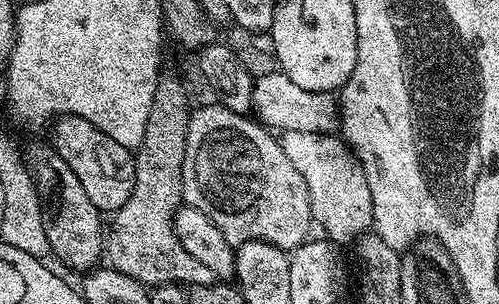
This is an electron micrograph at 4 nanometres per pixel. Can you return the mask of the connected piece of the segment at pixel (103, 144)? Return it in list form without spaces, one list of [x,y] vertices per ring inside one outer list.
[[[64,115],[55,118],[52,126],[54,126],[54,139],[52,138],[54,151],[60,153],[68,169],[76,173],[92,205],[96,205],[102,213],[119,211],[124,201],[128,201],[134,188],[134,155],[131,148],[120,145],[120,141],[112,141],[108,133],[100,133],[100,129],[96,129],[84,117]]]

